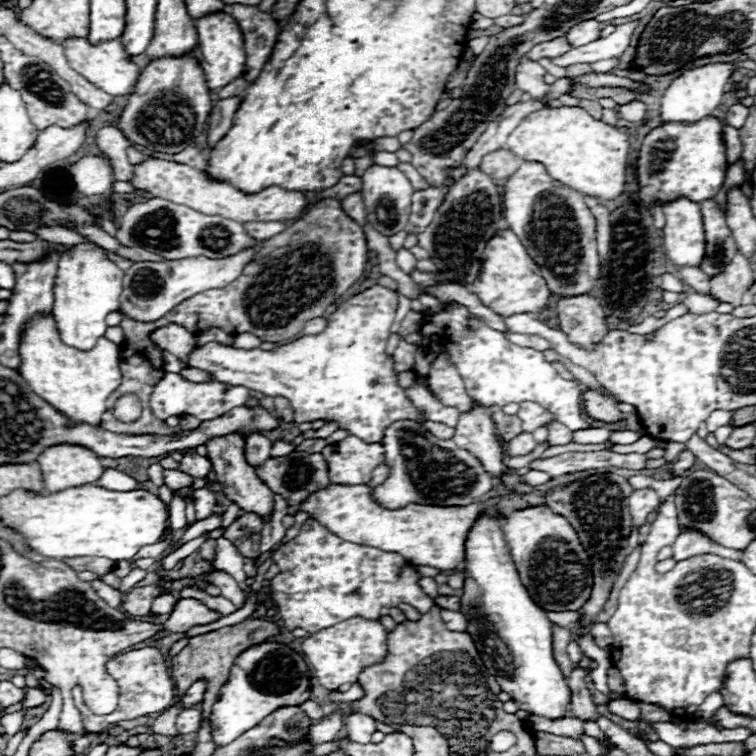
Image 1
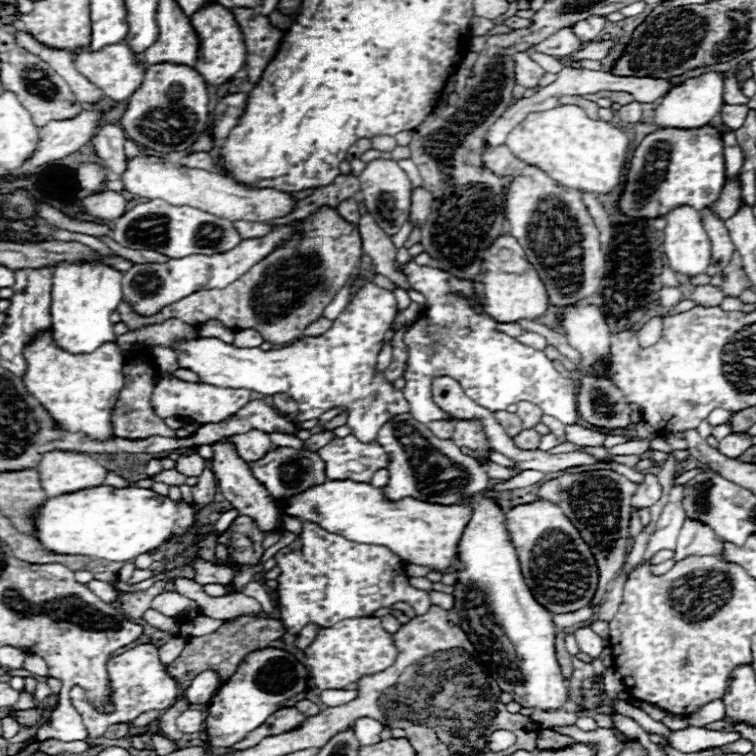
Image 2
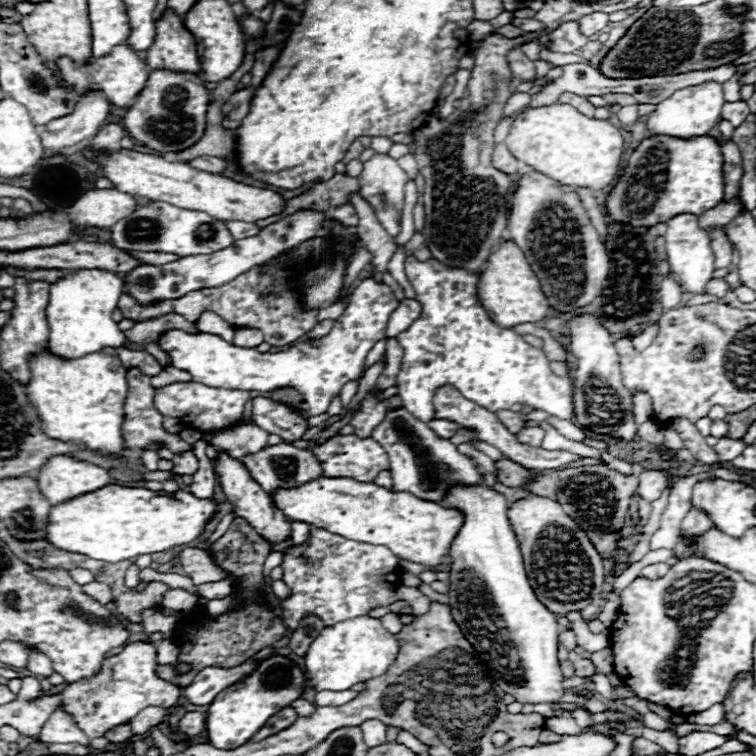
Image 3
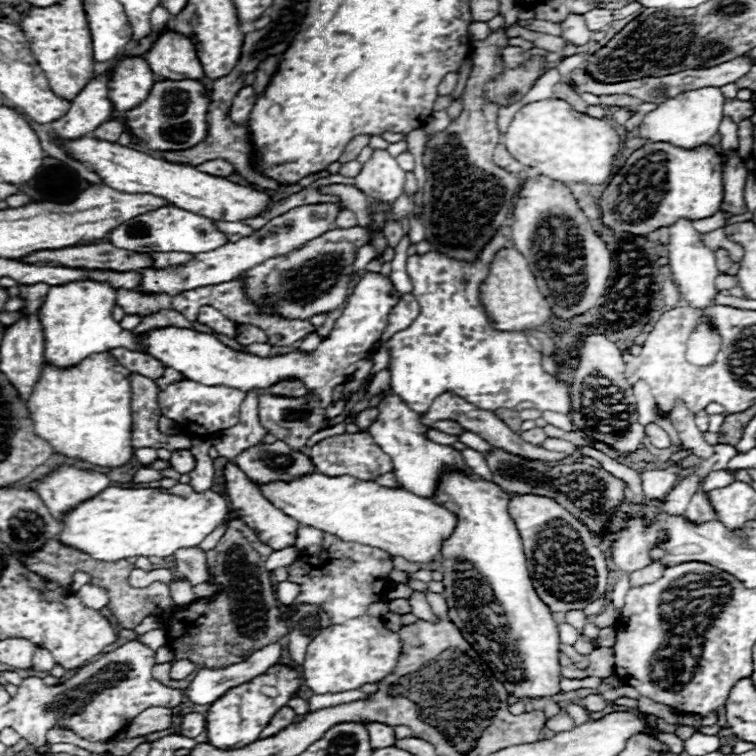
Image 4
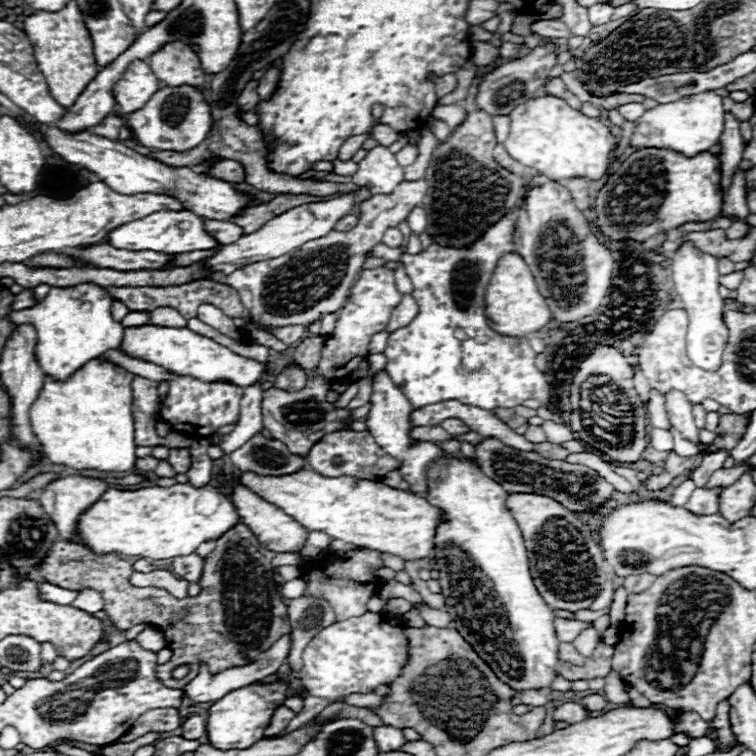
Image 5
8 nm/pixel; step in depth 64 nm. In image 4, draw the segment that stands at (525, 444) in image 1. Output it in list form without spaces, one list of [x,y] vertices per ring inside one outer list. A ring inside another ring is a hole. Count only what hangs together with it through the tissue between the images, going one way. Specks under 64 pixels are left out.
[[[532,428],[532,430],[526,430],[526,432],[520,432],[522,440],[534,444],[534,446],[540,446],[544,440],[546,440],[546,434],[542,428]]]

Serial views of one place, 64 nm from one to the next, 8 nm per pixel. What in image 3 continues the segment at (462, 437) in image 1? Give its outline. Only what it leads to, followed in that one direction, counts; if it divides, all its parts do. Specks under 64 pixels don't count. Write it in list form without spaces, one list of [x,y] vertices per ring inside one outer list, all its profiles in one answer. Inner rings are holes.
[[[460,426],[460,428],[458,428],[458,432],[450,438],[450,442],[458,446],[458,444],[464,444],[464,442],[472,442],[472,440],[476,440],[476,438],[478,438],[478,434],[476,434],[474,430]]]

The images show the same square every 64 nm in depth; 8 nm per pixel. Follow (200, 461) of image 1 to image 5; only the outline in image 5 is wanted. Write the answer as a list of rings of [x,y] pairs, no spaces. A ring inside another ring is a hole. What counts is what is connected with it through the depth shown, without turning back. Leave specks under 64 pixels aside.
[[[172,448],[168,462],[170,462],[170,466],[174,468],[176,474],[186,474],[190,470],[190,464],[192,464],[188,448]]]

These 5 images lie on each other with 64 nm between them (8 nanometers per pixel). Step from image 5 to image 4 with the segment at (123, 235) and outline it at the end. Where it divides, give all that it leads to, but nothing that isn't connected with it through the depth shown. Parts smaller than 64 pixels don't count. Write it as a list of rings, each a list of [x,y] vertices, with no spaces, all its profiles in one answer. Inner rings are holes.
[[[162,206],[152,212],[140,214],[110,232],[110,244],[124,250],[134,252],[186,252],[186,254],[200,254],[216,250],[228,244],[224,232],[220,232],[214,220],[206,216],[198,216],[188,210],[180,210],[176,206]]]

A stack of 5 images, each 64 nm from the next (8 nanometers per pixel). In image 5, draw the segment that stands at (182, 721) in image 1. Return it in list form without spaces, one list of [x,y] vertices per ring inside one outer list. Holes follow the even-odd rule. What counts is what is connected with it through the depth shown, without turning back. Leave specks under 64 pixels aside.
[[[190,716],[182,722],[182,736],[188,740],[198,740],[202,734],[206,734],[206,718],[204,716]]]

